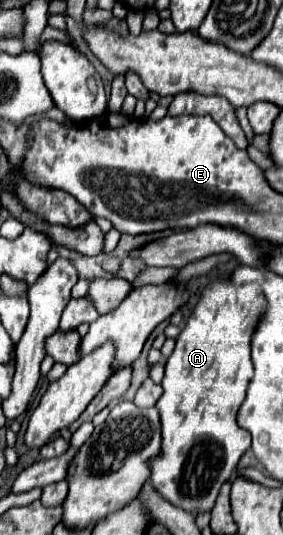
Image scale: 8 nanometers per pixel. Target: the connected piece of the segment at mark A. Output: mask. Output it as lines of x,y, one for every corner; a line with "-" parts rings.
219,276
203,290
187,326
177,338
173,354
167,358
165,376
161,382
163,394
155,404
161,416
161,450
149,458
149,480
163,498
167,498
173,506
183,508
185,512
211,512
221,484
237,472
239,458
251,446
251,434
237,424
237,410
245,398
247,384
253,378
251,334
263,310
265,300
261,298
261,290
257,290
257,286
239,286
225,282
225,278

